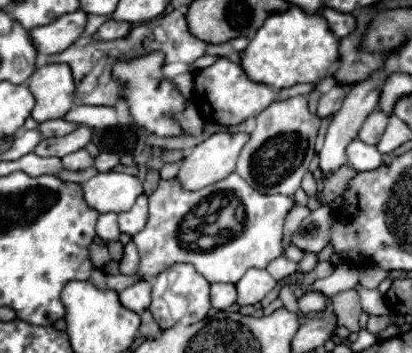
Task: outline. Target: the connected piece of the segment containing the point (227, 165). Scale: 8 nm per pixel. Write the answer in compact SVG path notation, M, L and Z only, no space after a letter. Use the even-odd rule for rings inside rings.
M215 133L185 155L179 169L179 181L185 189L197 191L213 185L235 171L237 155L249 141L247 133Z

